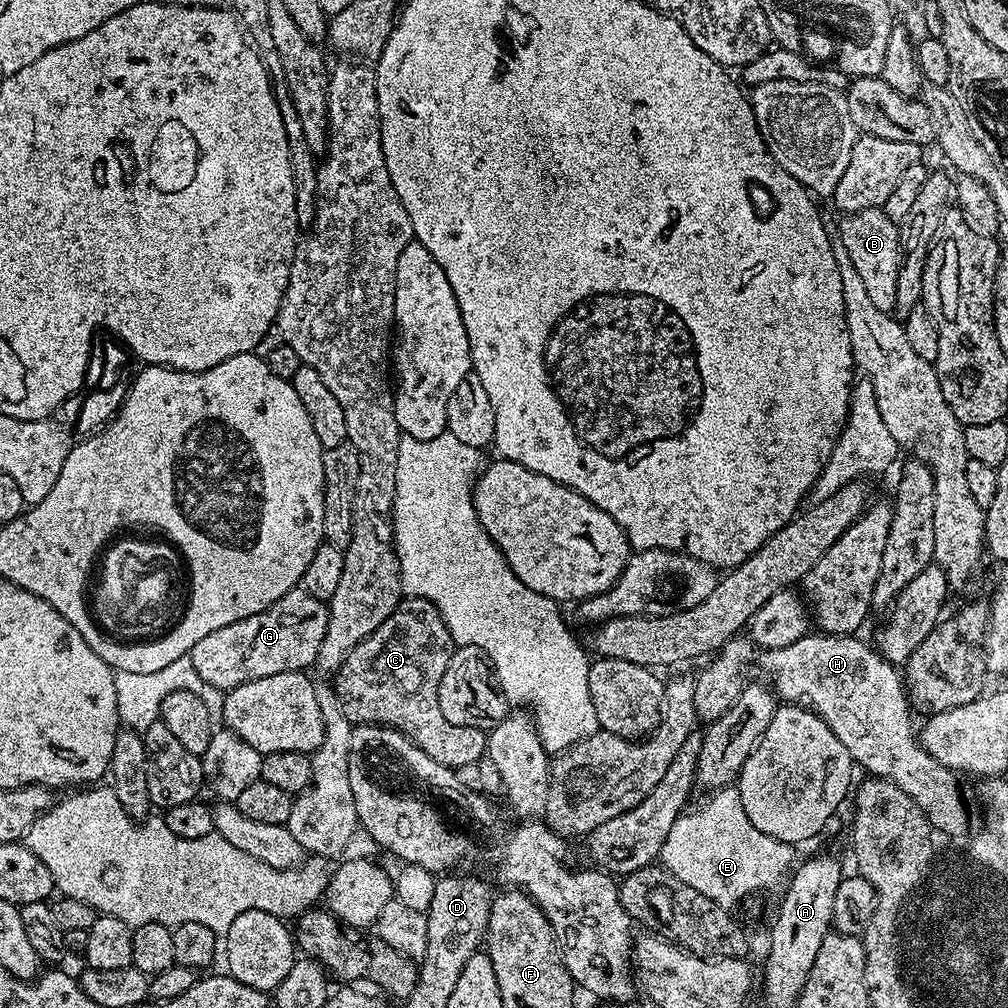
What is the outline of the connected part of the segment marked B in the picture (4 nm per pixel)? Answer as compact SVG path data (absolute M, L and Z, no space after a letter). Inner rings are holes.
M883 208L849 212L843 219L838 235L842 238L842 246L846 246L846 254L850 254L850 262L854 262L854 270L858 270L874 306L883 312L895 313L901 254L899 223L886 218Z

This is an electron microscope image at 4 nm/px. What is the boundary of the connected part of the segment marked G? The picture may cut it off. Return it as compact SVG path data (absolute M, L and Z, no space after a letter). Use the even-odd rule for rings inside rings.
M303 587L291 588L265 612L230 622L230 626L206 634L202 642L195 644L190 653L195 679L212 688L227 690L254 682L254 678L311 669L316 663L318 646L322 646L322 638L326 638L327 625L327 603L314 598L314 594L304 591Z

